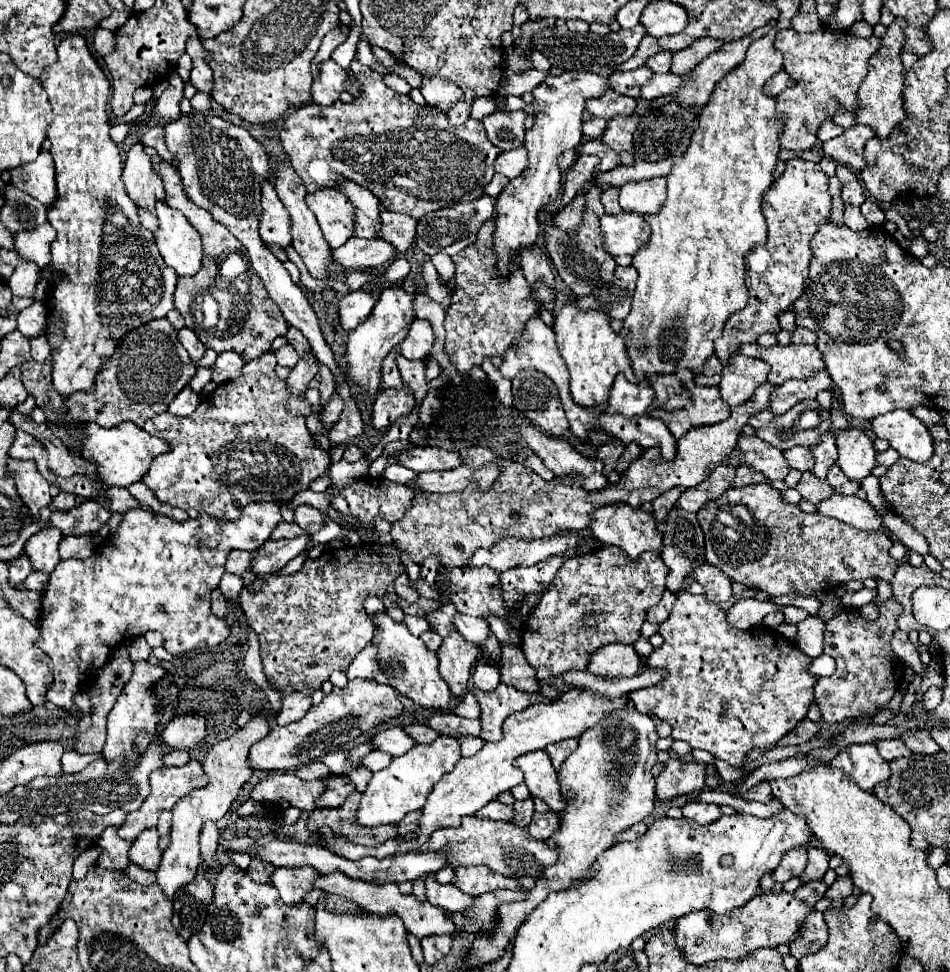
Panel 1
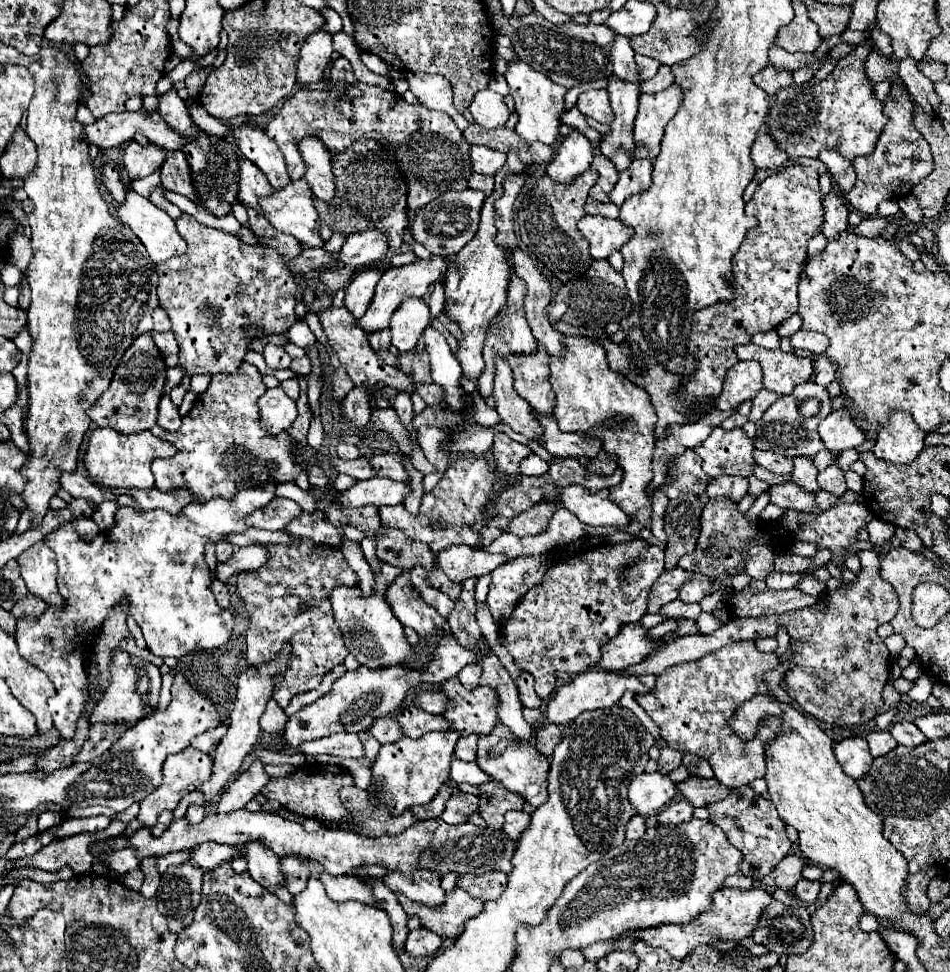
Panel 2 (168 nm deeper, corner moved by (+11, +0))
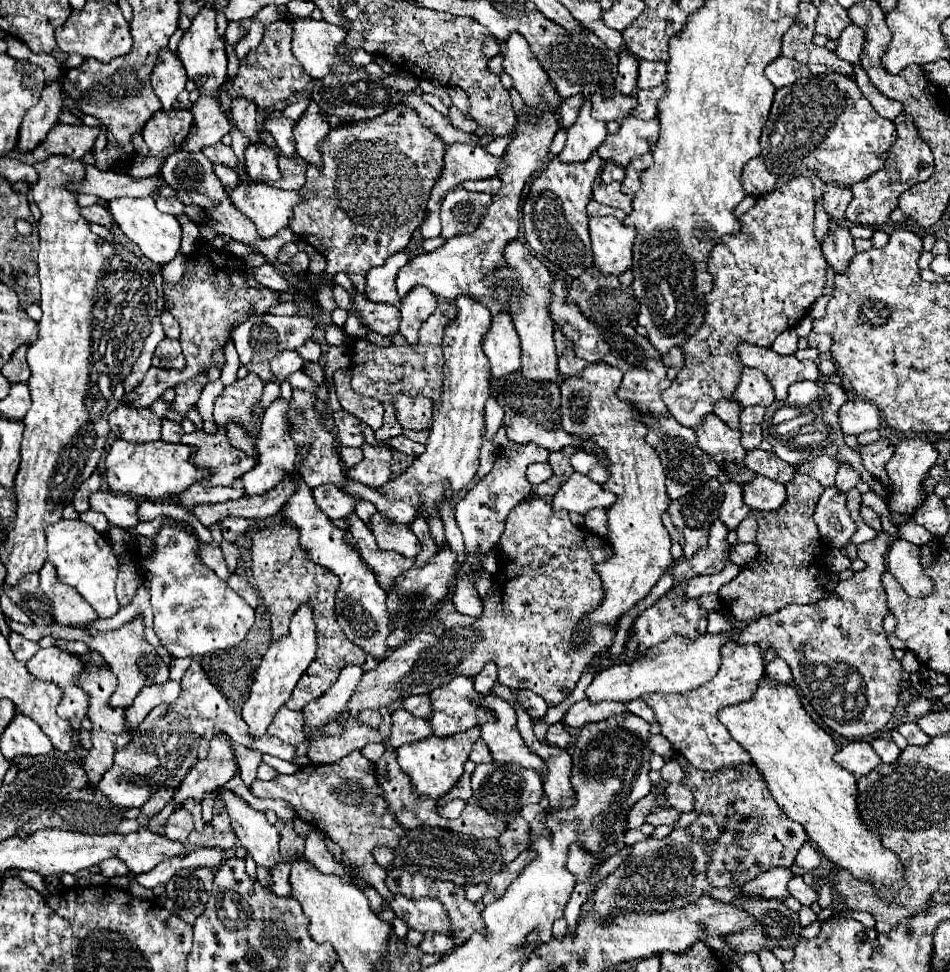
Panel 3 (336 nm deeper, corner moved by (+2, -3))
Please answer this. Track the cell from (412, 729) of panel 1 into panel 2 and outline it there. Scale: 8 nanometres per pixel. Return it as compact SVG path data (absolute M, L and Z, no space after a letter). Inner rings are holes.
M381 717L371 725L371 735L381 743L397 743L399 739L403 739L403 731L399 727L399 723L393 717Z

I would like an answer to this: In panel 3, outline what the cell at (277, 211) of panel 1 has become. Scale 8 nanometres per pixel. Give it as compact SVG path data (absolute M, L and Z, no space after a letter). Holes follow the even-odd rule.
M262 142L262 146L248 146L244 160L246 160L246 168L248 168L252 182L272 184L272 182L280 180L276 154L264 142Z

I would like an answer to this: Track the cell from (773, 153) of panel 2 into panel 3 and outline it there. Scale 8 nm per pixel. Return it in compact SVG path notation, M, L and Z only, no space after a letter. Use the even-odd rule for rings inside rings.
M762 158L750 160L742 170L742 186L750 196L762 196L776 184L776 176L766 168Z

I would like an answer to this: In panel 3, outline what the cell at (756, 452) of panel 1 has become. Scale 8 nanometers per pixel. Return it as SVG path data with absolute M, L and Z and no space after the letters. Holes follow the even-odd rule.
M706 414L706 422L696 426L694 432L698 446L710 454L728 476L734 476L744 466L742 460L746 450L740 444L740 432L730 430L730 426L726 426L718 416Z

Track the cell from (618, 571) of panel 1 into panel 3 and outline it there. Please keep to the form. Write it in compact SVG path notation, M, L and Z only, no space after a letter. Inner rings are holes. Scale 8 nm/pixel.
M530 494L518 506L514 506L514 510L510 510L506 518L506 528L496 550L500 552L498 572L492 576L492 588L488 596L482 598L482 618L466 618L464 614L458 614L458 610L454 610L454 602L444 598L440 610L428 626L424 626L416 636L412 636L396 650L392 650L378 664L376 670L366 672L362 676L358 690L348 702L348 712L352 716L358 716L358 712L366 708L376 710L380 704L388 706L410 694L430 694L430 690L450 682L456 676L474 678L490 660L496 662L498 676L504 686L514 690L528 688L540 694L550 708L558 706L570 696L582 676L582 670L586 670L586 666L596 654L608 650L616 636L614 630L596 626L592 630L592 638L582 648L570 648L574 626L586 612L594 610L602 600L604 590L600 584L600 576L594 574L594 562L604 562L610 558L610 544L604 538L592 534L586 526L574 526L566 510L552 510L552 496Z

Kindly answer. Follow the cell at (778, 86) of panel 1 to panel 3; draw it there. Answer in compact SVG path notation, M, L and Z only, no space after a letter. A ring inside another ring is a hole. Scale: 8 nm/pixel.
M778 56L772 64L766 66L766 76L776 88L788 86L800 78L806 78L808 74L810 74L808 66L804 66L802 62L794 58L786 58L786 56Z

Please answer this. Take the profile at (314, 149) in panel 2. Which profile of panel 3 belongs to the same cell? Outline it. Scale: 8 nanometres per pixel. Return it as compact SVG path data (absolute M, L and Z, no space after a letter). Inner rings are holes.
M310 102L306 112L296 120L294 126L294 138L296 138L296 152L314 166L322 166L320 152L316 150L318 144L326 138L330 130L330 124L326 122L326 116L320 112L316 102Z

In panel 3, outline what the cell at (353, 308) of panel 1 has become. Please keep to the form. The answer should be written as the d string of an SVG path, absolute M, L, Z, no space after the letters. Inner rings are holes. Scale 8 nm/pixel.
M402 250L392 254L382 266L372 268L366 278L366 298L370 302L384 302L384 304L398 304L398 290L394 286L394 278L398 270L410 260L408 252Z

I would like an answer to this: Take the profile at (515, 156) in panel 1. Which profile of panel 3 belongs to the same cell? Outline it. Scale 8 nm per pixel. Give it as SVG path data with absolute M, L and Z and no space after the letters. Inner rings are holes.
M446 144L446 152L444 152L444 172L442 178L436 182L430 202L428 202L428 218L422 224L422 238L434 238L440 234L438 226L440 226L440 218L438 218L438 204L440 200L458 184L462 184L464 180L482 180L482 178L492 178L498 174L498 170L502 168L502 160L490 156L482 146L472 146L472 144Z

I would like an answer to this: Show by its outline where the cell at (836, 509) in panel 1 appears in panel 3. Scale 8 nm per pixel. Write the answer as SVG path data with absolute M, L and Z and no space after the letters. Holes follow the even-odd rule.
M756 476L754 482L742 484L742 498L752 510L778 510L786 502L786 490L766 476Z

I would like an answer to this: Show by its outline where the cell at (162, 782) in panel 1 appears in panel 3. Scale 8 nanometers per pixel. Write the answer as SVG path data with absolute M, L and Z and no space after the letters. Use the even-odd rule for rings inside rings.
M214 736L208 756L204 760L198 760L182 780L178 792L174 794L174 806L180 808L186 798L194 798L196 802L200 802L206 794L224 786L236 774L238 764L230 742L226 740L226 736Z

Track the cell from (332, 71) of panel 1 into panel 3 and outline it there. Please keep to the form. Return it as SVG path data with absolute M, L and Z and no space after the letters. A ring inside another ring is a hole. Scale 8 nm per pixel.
M288 14L286 20L292 22L292 54L304 66L312 78L324 78L330 74L330 66L340 62L336 46L344 42L346 28L334 26L326 20L298 18Z

